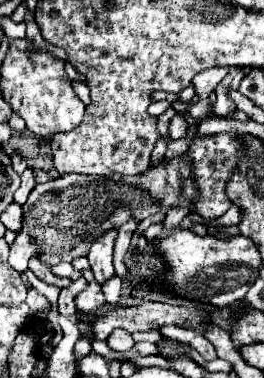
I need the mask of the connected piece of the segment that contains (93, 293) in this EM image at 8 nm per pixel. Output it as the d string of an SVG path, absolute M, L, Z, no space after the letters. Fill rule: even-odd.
M84 270L82 276L88 280L88 288L76 296L76 308L80 312L96 312L98 308L104 308L106 306L106 300L104 300L104 294L102 294L100 286L94 284L92 272L90 270Z

